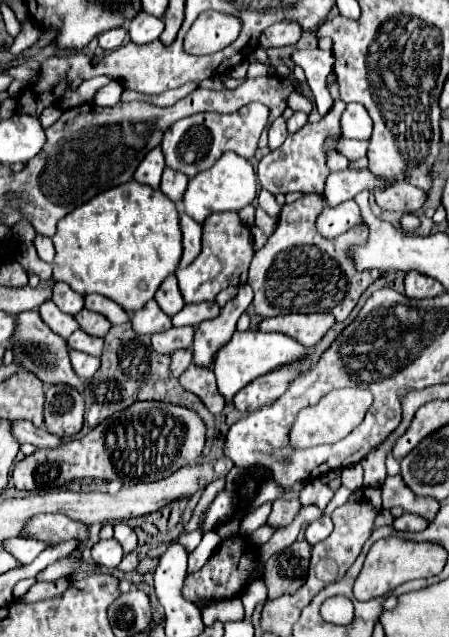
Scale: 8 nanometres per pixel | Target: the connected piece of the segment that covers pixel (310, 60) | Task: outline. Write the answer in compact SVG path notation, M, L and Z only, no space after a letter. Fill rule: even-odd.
M300 50L294 52L292 56L294 64L302 66L306 72L306 82L310 86L310 90L314 92L314 102L316 102L316 110L320 112L320 116L324 116L328 112L328 108L332 108L334 100L330 96L330 92L326 90L326 76L332 72L334 68L334 54L330 50Z

